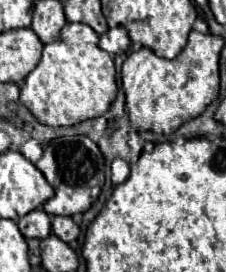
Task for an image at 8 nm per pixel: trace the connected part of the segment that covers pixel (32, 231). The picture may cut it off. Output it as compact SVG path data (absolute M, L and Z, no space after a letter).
M34 209L18 221L18 229L26 239L46 239L50 235L50 215L44 209Z

